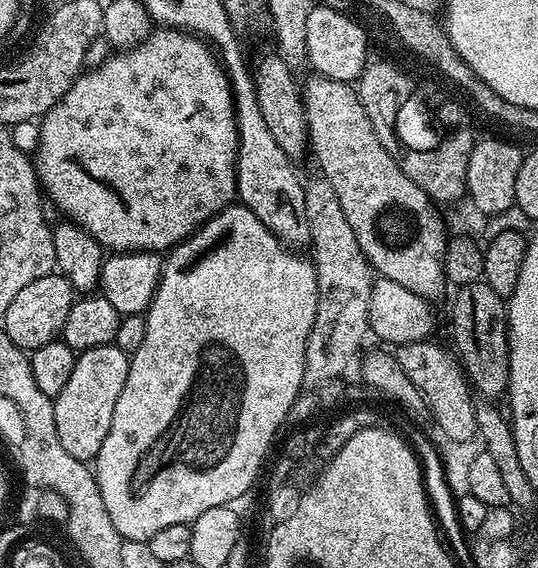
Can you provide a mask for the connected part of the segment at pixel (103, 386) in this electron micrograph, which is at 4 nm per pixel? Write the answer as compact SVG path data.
M115 344L94 346L94 350L79 353L74 371L66 381L62 394L54 397L54 426L58 426L58 442L74 458L85 462L95 461L106 434L110 434L110 421L114 418L114 405L122 386L126 386L129 353Z

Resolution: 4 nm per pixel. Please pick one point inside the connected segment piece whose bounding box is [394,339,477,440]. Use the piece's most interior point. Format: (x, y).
(438, 375)

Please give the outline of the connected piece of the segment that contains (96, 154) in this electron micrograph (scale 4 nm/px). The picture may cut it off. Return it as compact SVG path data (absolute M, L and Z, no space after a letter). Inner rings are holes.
M157 27L155 30L148 33L146 39L140 44L127 50L117 51L109 56L100 68L90 68L81 71L80 76L72 85L70 90L66 90L66 94L53 106L49 112L45 113L39 121L40 125L40 141L36 144L36 156L34 152L34 163L36 165L36 177L40 179L40 187L43 195L49 201L52 200L65 212L67 219L73 224L77 224L80 228L85 228L96 241L100 243L100 247L107 250L109 253L117 252L158 252L161 254L167 253L169 250L181 244L187 236L192 236L195 232L204 225L214 214L218 214L223 208L229 207L237 199L236 195L236 155L238 154L238 126L236 125L236 99L232 96L232 81L229 80L227 72L224 70L223 64L220 63L220 57L205 41L198 36L193 36L191 32L181 32L178 28Z

